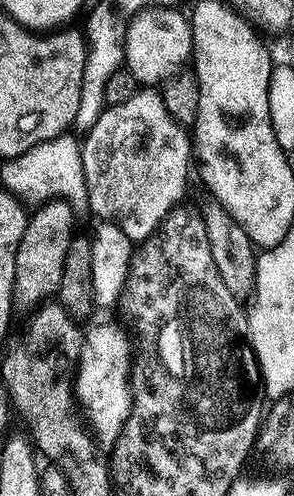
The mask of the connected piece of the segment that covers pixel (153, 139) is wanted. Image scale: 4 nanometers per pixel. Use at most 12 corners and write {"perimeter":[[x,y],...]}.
{"perimeter":[[159,92],[105,106],[87,208],[133,243],[186,191],[192,141]]}

